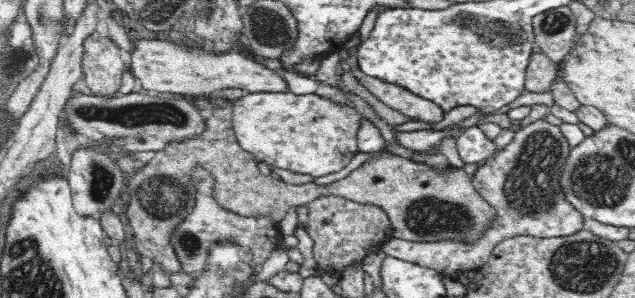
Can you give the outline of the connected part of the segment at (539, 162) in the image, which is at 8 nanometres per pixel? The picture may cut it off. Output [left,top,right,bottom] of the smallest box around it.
[384,119,585,282]

